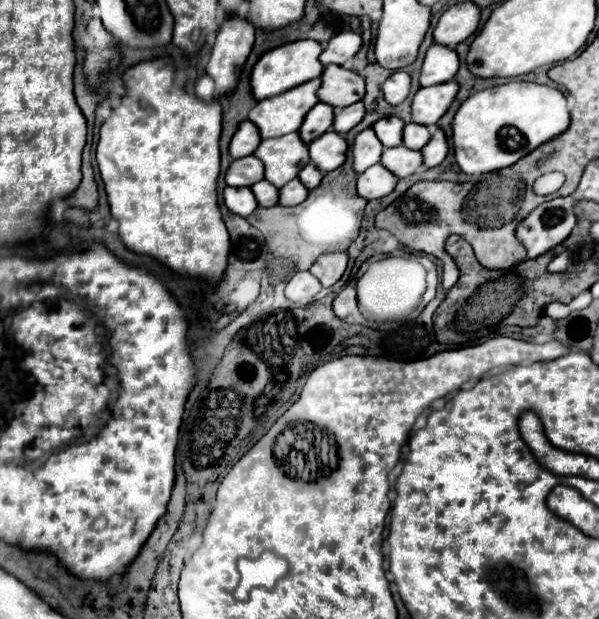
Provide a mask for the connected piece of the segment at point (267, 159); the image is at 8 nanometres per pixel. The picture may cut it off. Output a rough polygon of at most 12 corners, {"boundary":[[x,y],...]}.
{"boundary":[[300,133],[264,139],[254,155],[278,189],[310,163]]}

